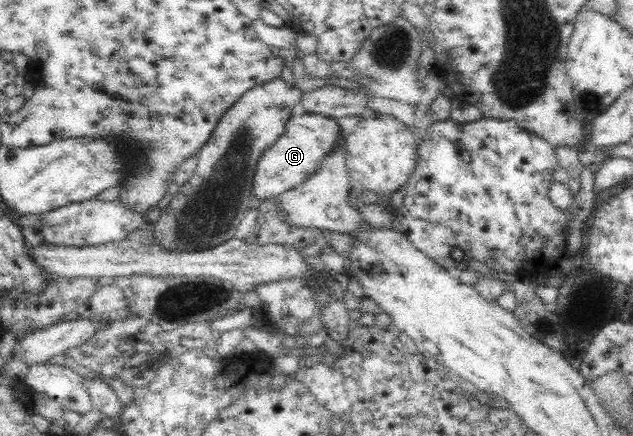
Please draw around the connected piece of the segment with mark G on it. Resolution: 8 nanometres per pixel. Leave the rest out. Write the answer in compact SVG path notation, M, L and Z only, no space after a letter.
M296 110L286 121L286 127L276 141L260 154L252 180L253 198L267 200L282 195L285 191L302 183L318 167L322 156L332 149L340 129L336 119Z

